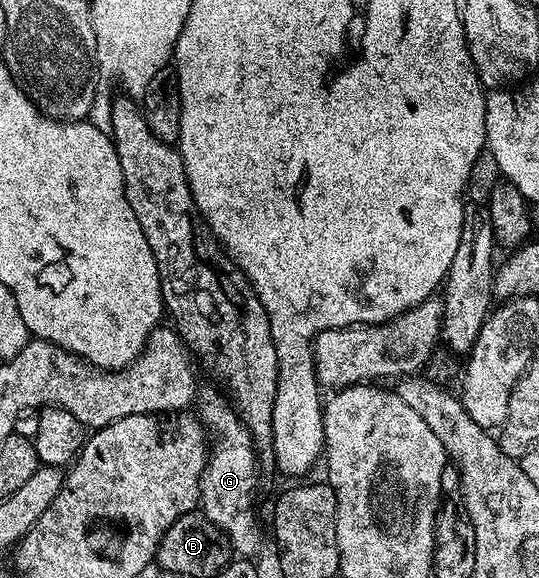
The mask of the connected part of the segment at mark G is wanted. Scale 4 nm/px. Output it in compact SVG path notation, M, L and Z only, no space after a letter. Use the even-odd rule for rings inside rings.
M205 389L197 395L197 416L202 421L204 430L210 431L207 462L199 484L199 505L203 514L227 536L232 550L240 558L255 559L263 549L263 529L255 514L257 453L253 448L251 434L244 429L238 413L226 400L223 401Z

